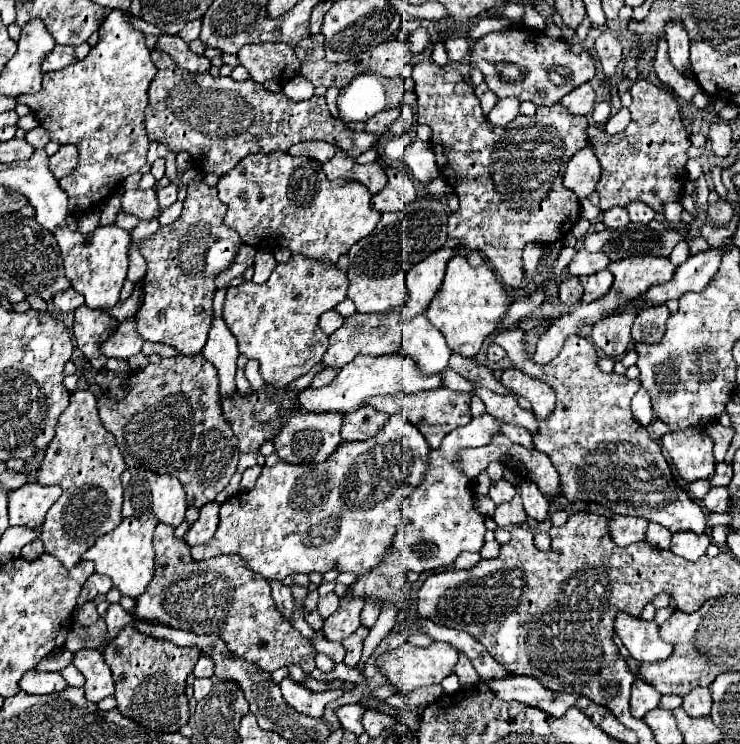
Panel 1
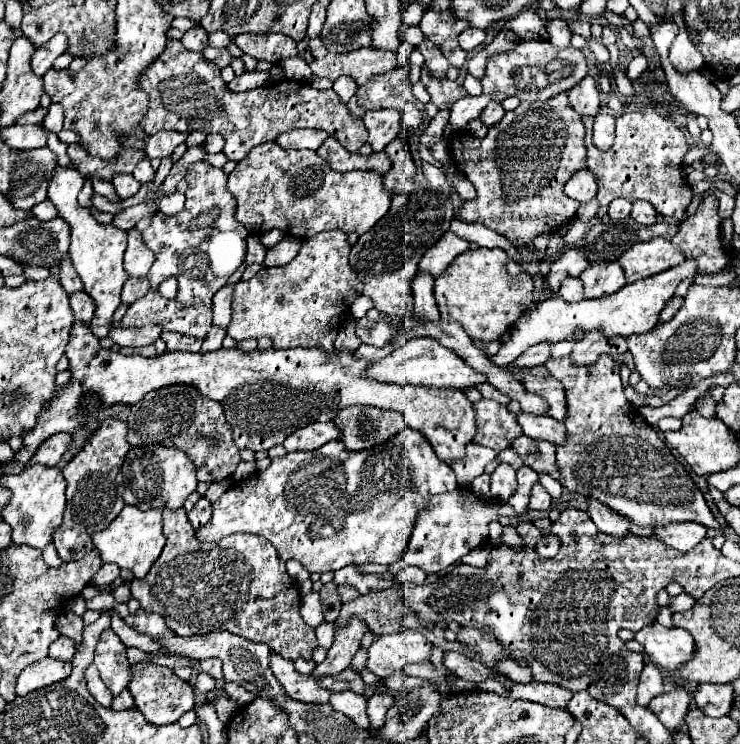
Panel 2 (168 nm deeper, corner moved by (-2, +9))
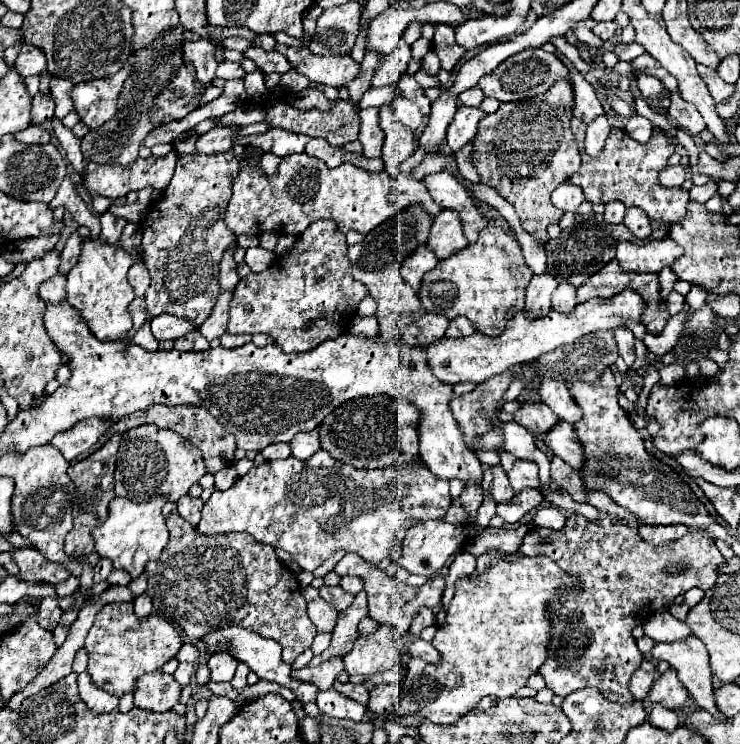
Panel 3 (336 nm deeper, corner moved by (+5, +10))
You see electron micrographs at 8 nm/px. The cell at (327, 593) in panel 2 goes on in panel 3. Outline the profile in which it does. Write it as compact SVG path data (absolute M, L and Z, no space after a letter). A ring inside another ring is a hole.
M323 586L319 592L321 592L321 598L327 600L339 612L345 610L345 608L349 608L351 602L353 602L353 598L355 598L349 592L345 592L341 586ZM343 600L345 600L345 604L343 604Z

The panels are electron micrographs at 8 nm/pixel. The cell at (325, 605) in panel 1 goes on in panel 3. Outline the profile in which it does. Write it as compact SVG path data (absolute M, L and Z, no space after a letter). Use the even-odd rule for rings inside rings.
M343 576L341 578L341 588L347 590L349 594L359 594L363 590L363 582L357 576Z

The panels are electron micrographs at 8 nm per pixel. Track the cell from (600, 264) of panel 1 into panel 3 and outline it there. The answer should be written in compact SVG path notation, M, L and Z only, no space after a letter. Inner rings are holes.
M551 274L533 276L529 286L525 288L525 310L529 320L537 320L547 316L551 310L551 294L557 286L557 280Z

